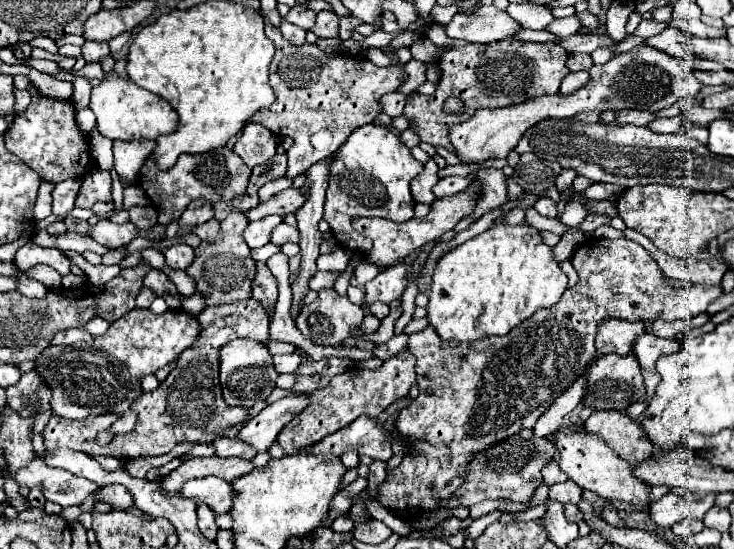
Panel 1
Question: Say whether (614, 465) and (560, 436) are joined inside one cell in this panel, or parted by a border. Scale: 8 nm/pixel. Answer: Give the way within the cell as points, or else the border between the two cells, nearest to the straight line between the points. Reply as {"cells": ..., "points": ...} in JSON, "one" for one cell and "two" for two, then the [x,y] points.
{"cells":"one","points":[[585,463]]}

